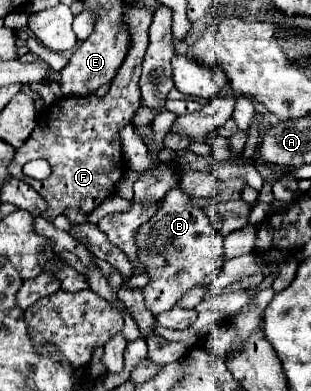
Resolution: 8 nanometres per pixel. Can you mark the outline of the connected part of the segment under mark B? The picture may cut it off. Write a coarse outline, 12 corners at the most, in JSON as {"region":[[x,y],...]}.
{"region":[[181,187],[139,229],[155,315],[213,283],[223,237]]}

